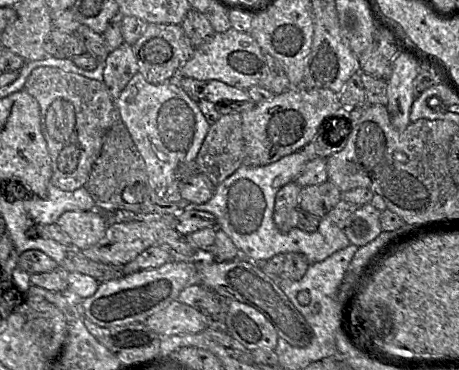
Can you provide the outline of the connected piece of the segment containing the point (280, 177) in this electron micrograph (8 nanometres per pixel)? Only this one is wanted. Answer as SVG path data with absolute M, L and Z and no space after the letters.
M296 151L265 166L254 167L243 164L232 175L216 186L214 196L208 202L199 204L198 210L213 214L217 218L218 229L230 237L235 246L241 251L241 254L248 260L269 260L278 254L297 252L304 254L310 264L322 262L335 252L350 245L350 241L344 231L338 228L329 216L325 216L319 221L319 227L313 233L307 233L298 228L293 228L286 233L281 232L276 227L273 218L277 192L283 186L295 180L307 161L302 151Z

